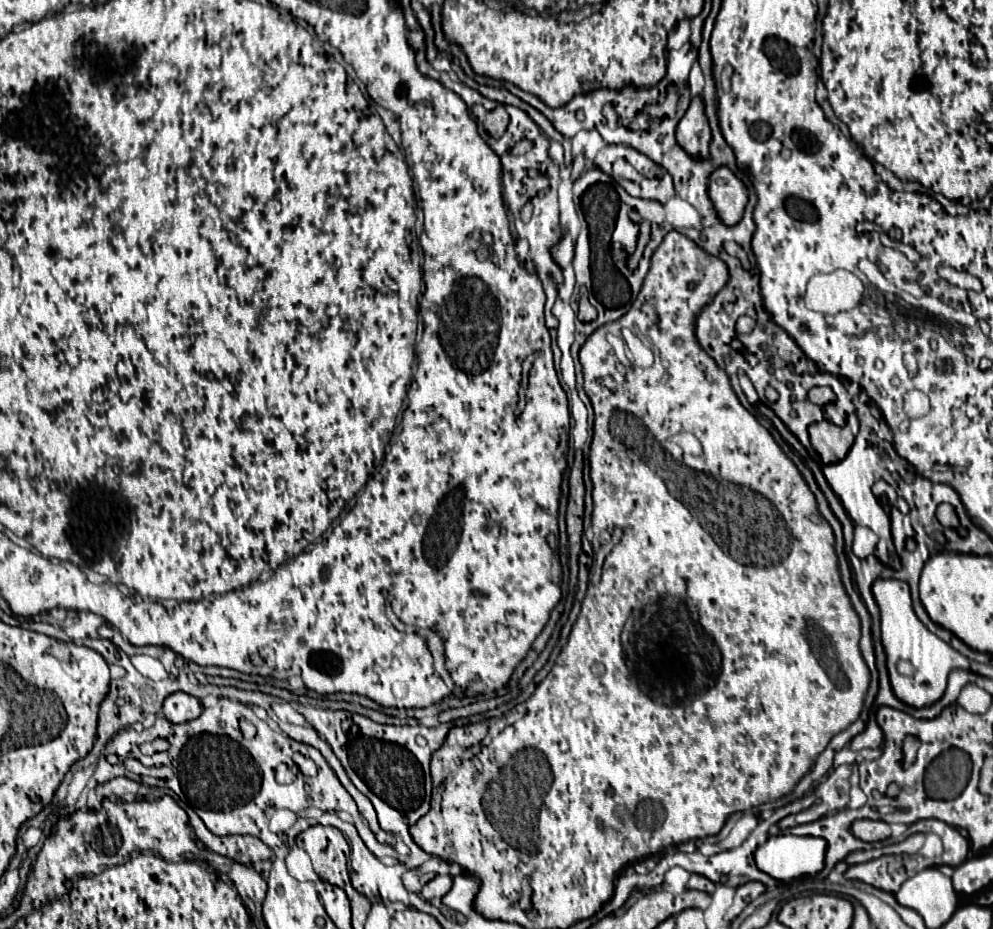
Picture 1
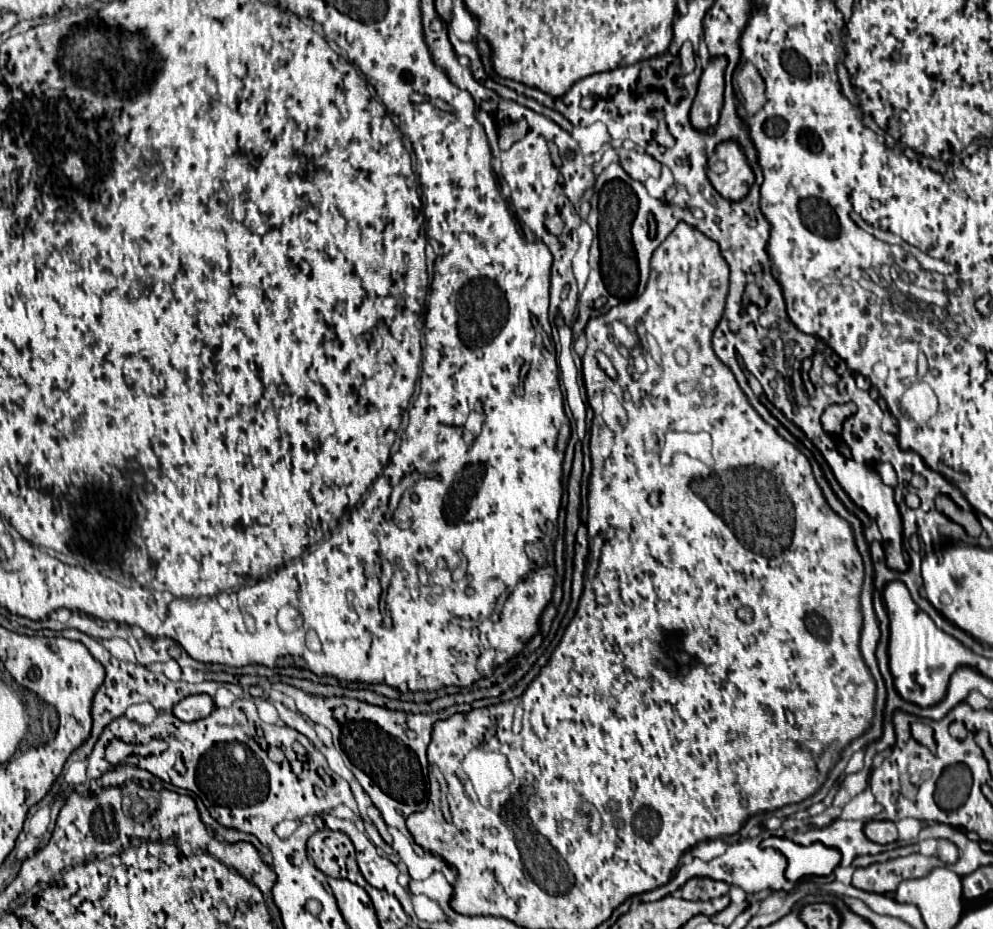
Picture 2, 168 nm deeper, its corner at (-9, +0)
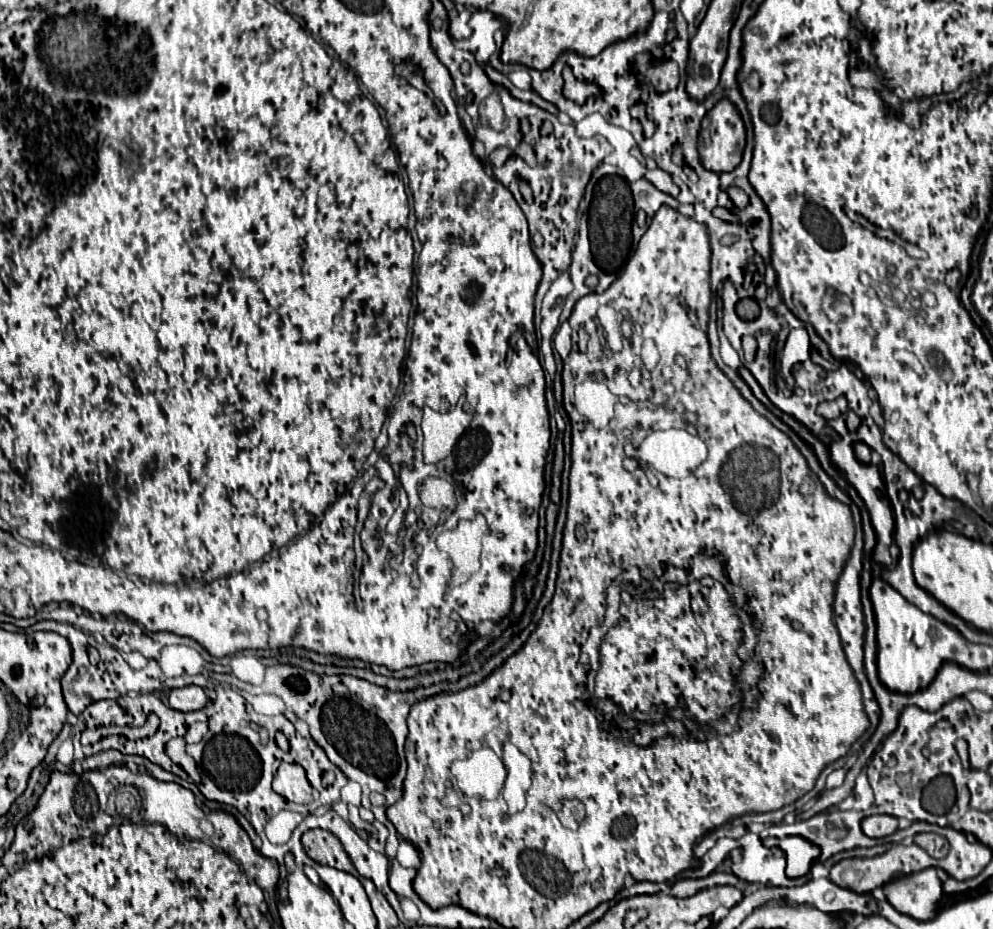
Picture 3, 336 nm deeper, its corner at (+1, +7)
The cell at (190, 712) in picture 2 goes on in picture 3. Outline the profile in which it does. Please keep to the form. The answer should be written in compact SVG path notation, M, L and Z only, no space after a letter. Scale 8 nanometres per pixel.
M185 686L185 688L175 688L169 694L169 706L179 712L193 712L201 710L207 704L205 690L199 686Z

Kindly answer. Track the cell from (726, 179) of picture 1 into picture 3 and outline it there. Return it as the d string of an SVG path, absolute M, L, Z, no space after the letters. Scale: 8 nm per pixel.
M721 100L715 104L713 110L709 110L701 122L701 132L699 132L699 158L705 170L711 172L731 172L739 166L743 158L743 148L745 148L745 126L743 120L739 118L739 112L735 106L731 106L729 100Z

